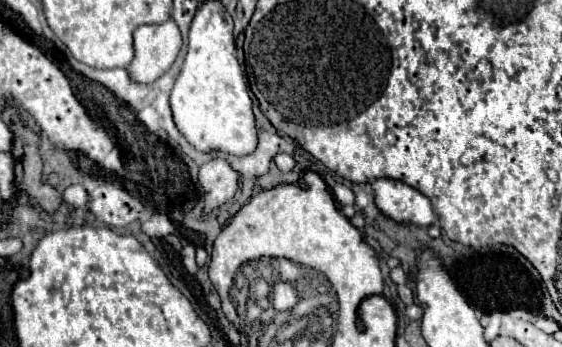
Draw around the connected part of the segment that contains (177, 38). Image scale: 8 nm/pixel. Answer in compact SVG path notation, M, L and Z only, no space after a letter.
M173 19L161 25L141 25L133 33L135 57L127 71L135 83L157 81L181 51L181 31Z

